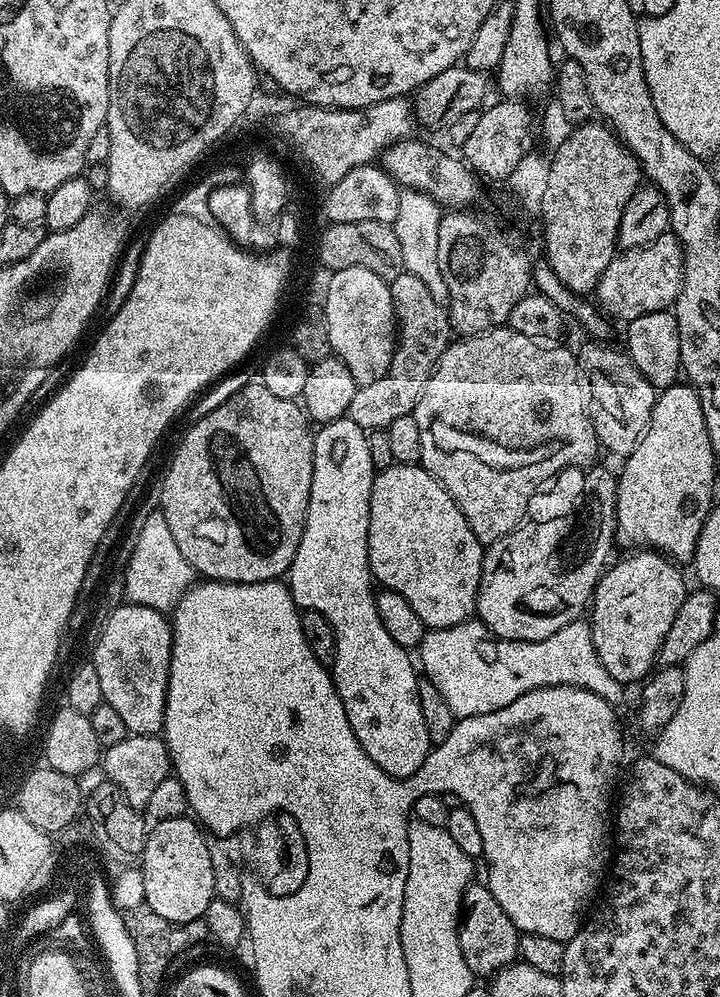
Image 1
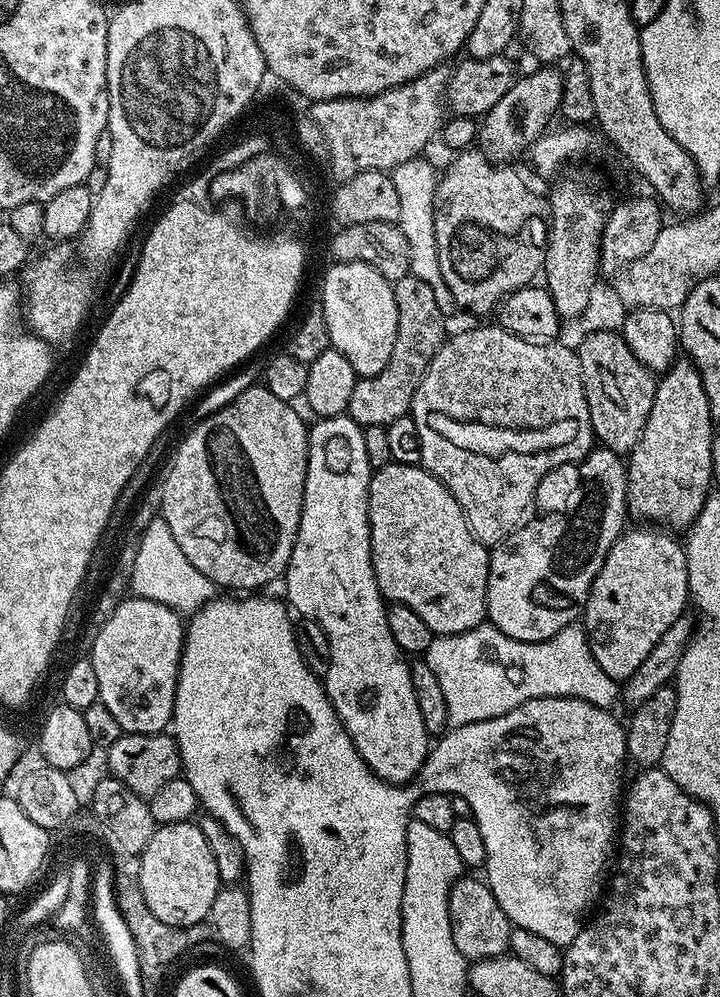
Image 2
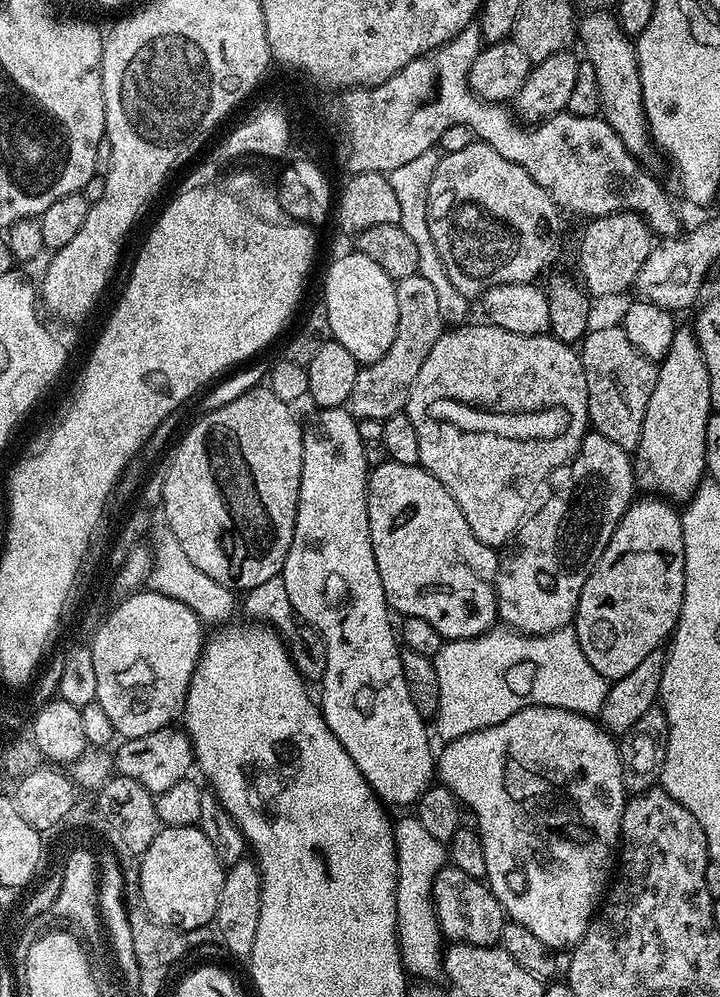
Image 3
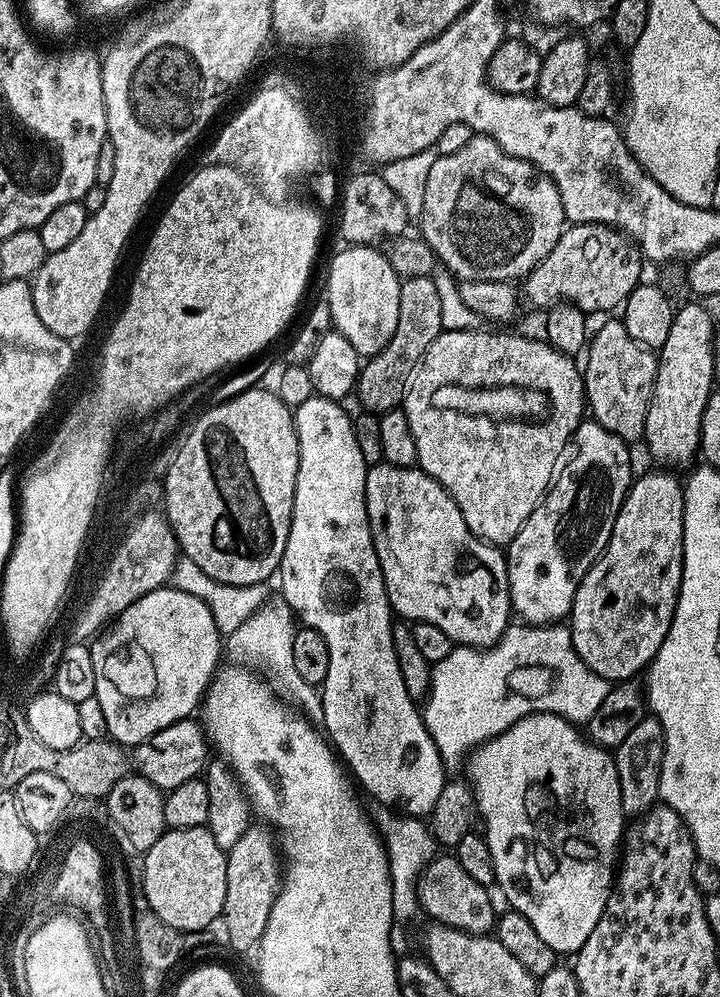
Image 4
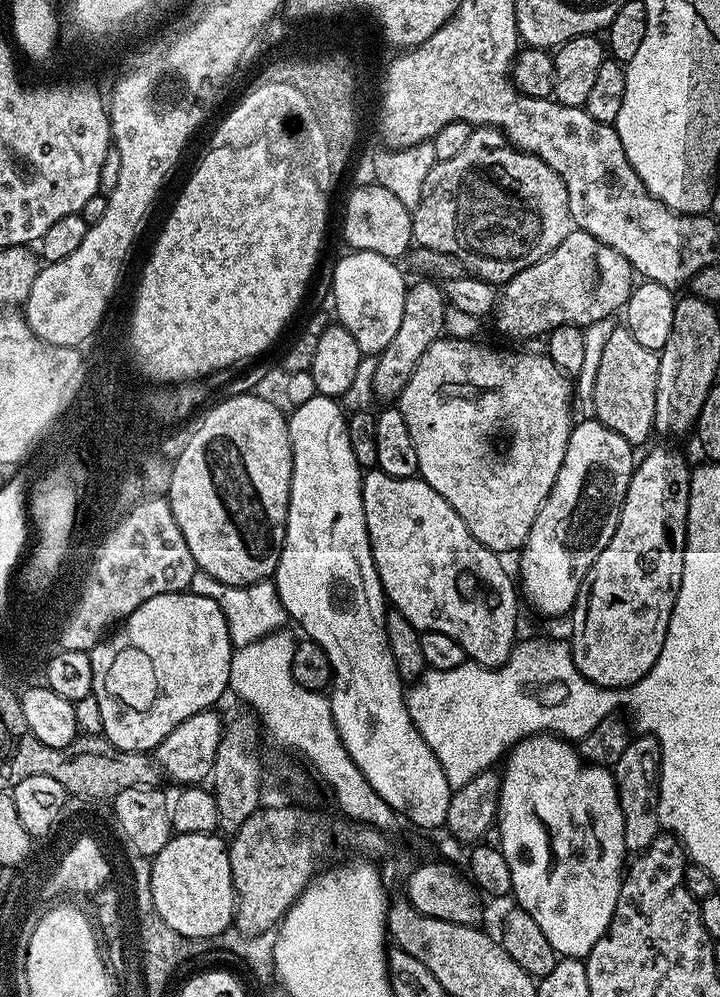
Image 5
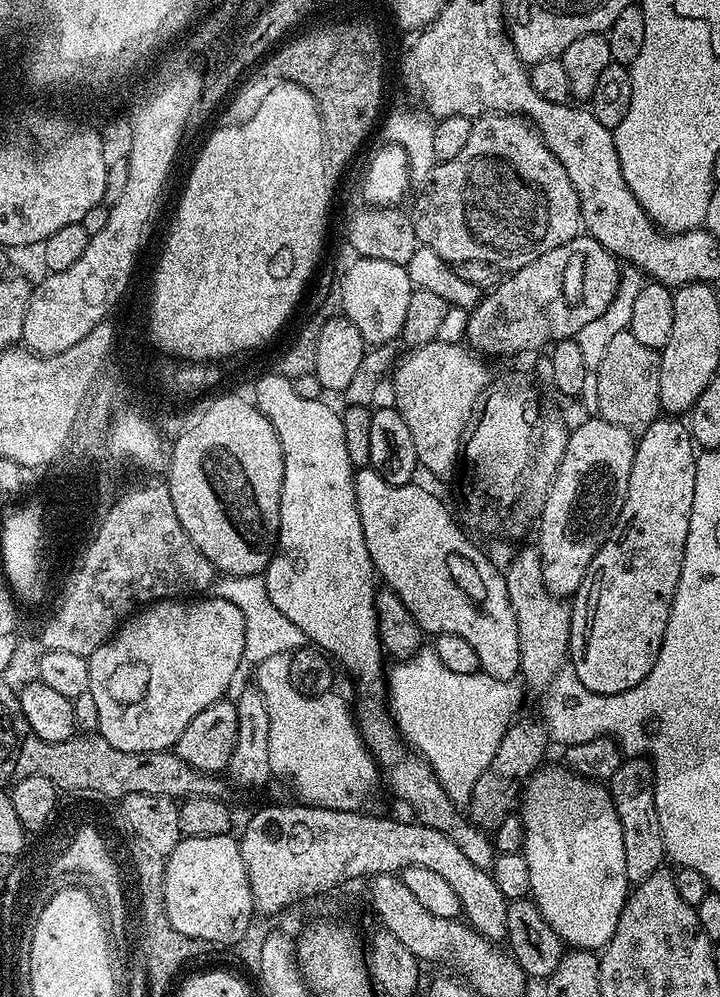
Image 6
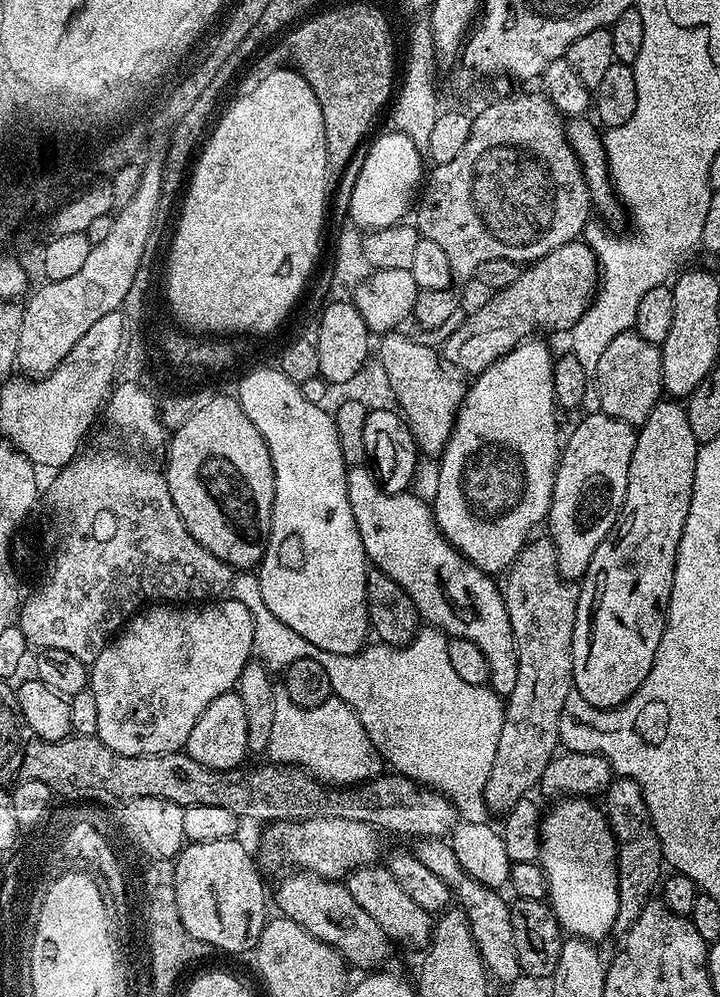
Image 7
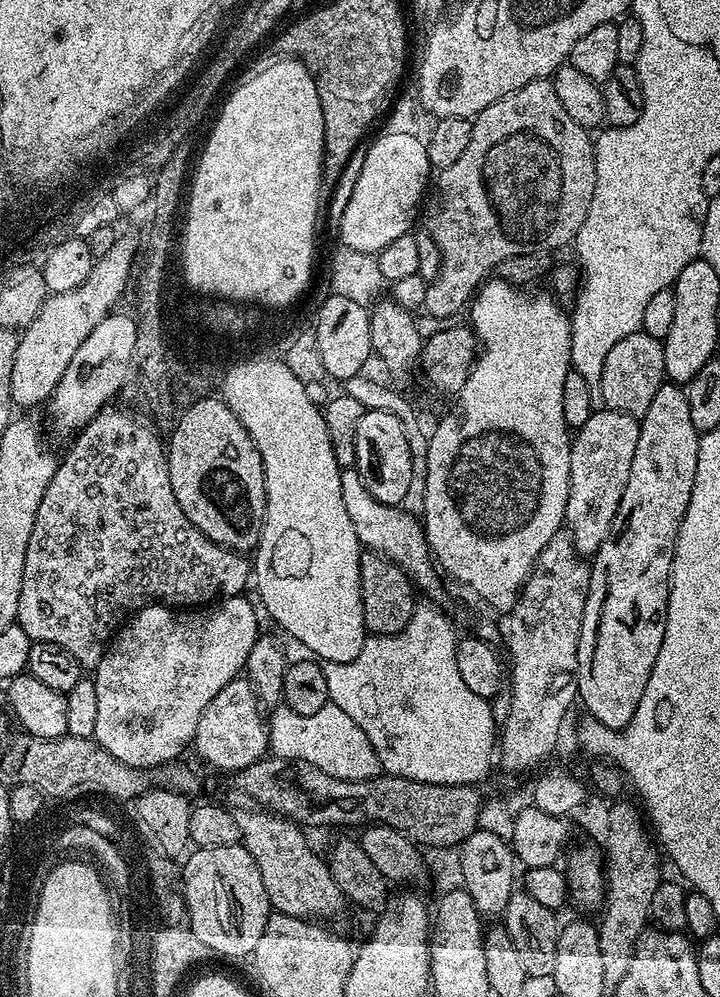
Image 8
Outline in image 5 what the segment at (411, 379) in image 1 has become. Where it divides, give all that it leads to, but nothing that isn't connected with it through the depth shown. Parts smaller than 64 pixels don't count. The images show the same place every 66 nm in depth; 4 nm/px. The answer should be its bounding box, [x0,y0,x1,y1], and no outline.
[372,282,446,402]

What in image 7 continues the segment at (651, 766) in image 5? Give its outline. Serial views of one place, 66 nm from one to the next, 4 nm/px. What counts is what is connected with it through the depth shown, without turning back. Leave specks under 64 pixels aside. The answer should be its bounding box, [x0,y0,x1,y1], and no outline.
[604,777,664,932]

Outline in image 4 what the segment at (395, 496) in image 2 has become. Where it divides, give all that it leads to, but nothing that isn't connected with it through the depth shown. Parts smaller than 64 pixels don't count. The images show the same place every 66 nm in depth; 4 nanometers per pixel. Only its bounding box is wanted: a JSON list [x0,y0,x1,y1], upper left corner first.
[366,462,513,649]

